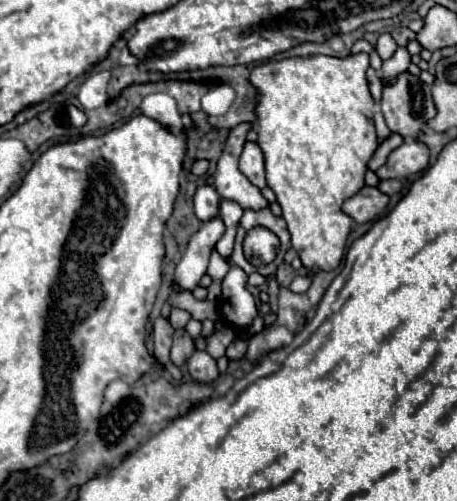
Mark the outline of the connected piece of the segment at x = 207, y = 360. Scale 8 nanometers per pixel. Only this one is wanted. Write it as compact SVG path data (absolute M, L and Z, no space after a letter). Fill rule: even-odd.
M195 351L187 359L187 371L191 373L191 377L195 381L205 381L205 383L217 379L217 375L219 375L215 359L209 353L205 353L205 351Z

